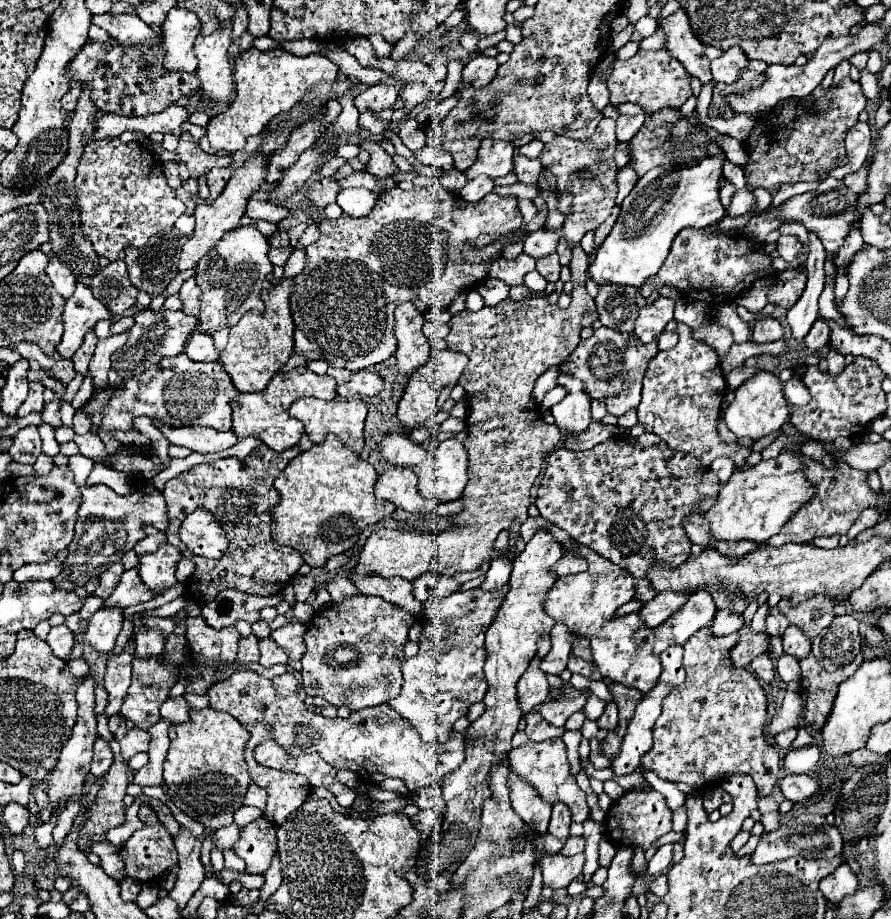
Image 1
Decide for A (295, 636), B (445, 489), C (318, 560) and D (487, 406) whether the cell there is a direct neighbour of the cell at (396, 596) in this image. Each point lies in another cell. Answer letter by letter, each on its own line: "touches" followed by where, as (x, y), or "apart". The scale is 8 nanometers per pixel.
A: apart
B: apart
C: apart
D: touches (380, 576)

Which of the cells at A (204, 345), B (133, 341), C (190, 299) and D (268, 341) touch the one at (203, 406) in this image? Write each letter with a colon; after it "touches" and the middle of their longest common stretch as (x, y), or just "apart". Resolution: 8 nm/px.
A: touches (198, 361)
B: touches (154, 364)
C: apart
D: touches (229, 376)

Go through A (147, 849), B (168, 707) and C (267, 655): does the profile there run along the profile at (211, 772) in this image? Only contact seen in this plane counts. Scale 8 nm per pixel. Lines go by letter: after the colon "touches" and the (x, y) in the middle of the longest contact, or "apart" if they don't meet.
A: apart
B: touches (183, 722)
C: apart

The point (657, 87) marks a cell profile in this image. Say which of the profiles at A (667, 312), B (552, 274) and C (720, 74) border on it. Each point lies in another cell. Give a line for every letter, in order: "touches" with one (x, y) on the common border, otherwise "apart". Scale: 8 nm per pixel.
A: apart
B: apart
C: apart

